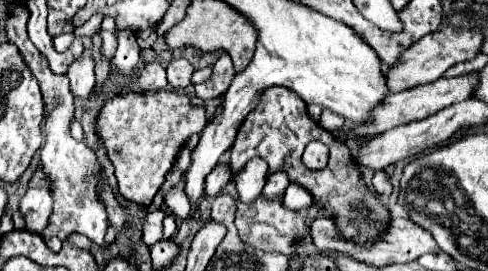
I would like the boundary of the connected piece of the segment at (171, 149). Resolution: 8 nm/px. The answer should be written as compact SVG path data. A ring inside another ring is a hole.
M159 90L159 92L145 92L145 94L121 94L111 100L107 100L95 118L95 130L97 136L103 140L107 156L115 168L115 178L117 178L117 188L119 194L139 206L149 206L159 192L159 188L165 182L165 174L173 168L175 158L183 144L189 140L191 134L199 134L205 126L207 114L205 106L195 106L191 104L189 96L183 92L173 92L173 90Z

